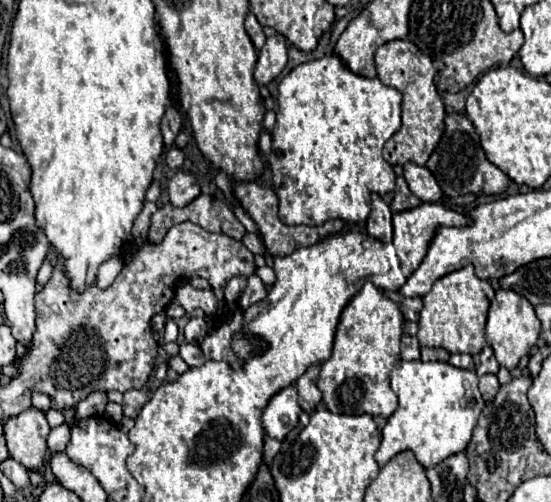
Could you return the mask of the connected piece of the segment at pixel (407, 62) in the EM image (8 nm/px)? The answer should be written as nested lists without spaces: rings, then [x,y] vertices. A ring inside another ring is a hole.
[[[410,40],[386,42],[384,46],[376,50],[374,62],[376,62],[378,78],[384,84],[400,90],[404,96],[402,98],[402,128],[392,138],[386,140],[384,160],[390,164],[416,162],[418,166],[424,166],[444,134],[446,110],[434,86],[434,77],[445,65],[442,61],[420,52]]]

